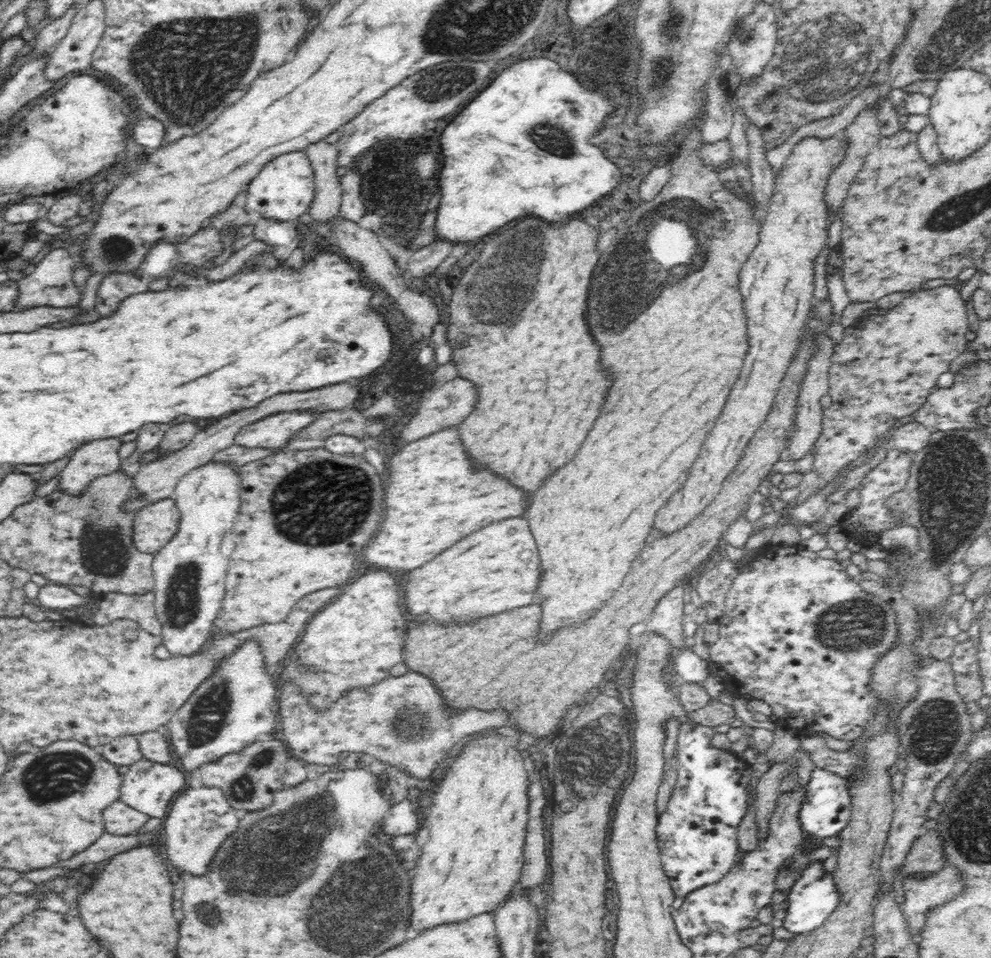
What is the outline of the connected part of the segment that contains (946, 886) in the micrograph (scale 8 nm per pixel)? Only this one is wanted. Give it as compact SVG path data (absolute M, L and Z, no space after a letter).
M946 864L937 873L923 879L908 879L902 881L904 903L901 910L908 923L909 932L915 940L925 923L928 909L944 904L962 892L962 880L955 866Z

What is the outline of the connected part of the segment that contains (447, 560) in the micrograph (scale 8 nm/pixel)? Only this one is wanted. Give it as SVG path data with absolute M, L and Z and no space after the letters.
M524 518L502 520L496 524L488 524L486 528L466 536L450 550L438 554L434 560L406 574L406 606L404 612L408 616L432 616L438 622L472 622L482 616L492 616L498 612L506 612L512 608L534 604L534 588L540 580L538 570L538 548L528 530L528 522Z

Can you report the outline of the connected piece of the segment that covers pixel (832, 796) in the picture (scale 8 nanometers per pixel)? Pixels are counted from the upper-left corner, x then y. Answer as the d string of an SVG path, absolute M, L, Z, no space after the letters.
M815 767L806 786L805 797L802 801L798 818L804 837L814 837L818 844L806 848L803 853L806 854L821 847L824 838L837 836L848 824L850 817L851 796L849 795L849 788L846 786L846 780L843 780L836 773Z

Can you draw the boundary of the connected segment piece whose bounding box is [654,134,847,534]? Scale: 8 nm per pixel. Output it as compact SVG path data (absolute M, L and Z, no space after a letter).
M841 134L824 138L824 140L815 136L804 138L792 148L784 168L776 172L774 194L770 196L767 205L767 213L765 213L765 218L762 221L758 244L754 247L754 252L749 255L748 262L742 266L740 282L738 282L740 294L744 296L742 300L744 300L744 310L746 310L746 320L748 320L748 340L750 340L748 342L750 348L748 348L748 354L746 354L746 360L742 366L742 374L740 374L736 386L730 390L730 398L728 398L722 414L718 416L714 430L706 438L700 456L692 464L692 468L688 472L688 480L684 482L684 488L674 492L674 496L668 500L668 504L658 510L654 528L658 528L662 534L670 534L678 528L684 528L715 499L722 487L722 482L736 468L738 460L744 454L744 448L748 446L750 438L760 428L768 410L772 408L770 404L772 404L776 392L779 392L779 387L776 388L776 386L782 382L782 378L784 378L784 374L786 374L786 370L788 370L788 366L790 366L790 362L798 350L802 330L809 320L809 313L816 301L813 295L814 260L826 244L827 230L830 226L824 195L830 173L839 165L839 162L842 162L846 147L847 140Z

